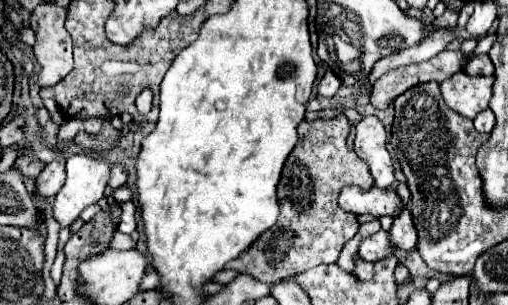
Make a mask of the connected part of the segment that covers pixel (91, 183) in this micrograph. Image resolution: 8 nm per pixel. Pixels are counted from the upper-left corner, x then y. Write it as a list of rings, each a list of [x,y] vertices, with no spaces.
[[[73,154],[67,158],[65,172],[67,172],[65,184],[57,192],[55,202],[53,202],[53,218],[59,222],[61,228],[71,226],[89,204],[95,204],[103,198],[103,192],[105,192],[107,180],[109,180],[109,172],[111,172],[111,164],[101,160],[101,158],[93,158],[93,156],[85,156],[85,154]]]

